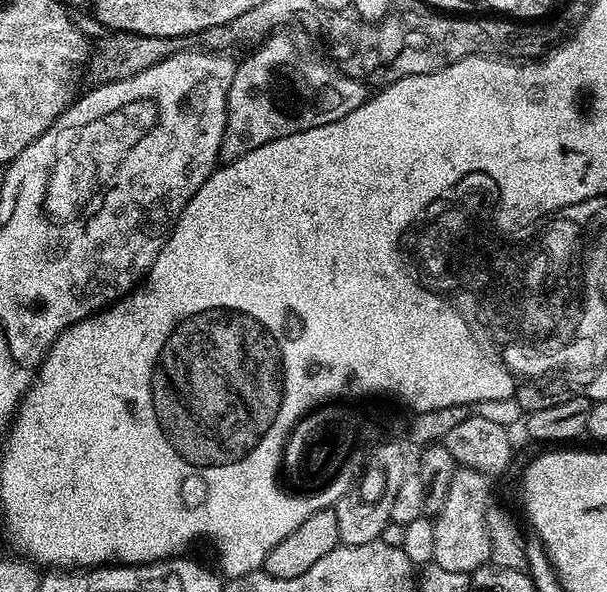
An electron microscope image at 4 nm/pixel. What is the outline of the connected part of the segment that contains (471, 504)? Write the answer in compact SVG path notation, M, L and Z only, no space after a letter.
M460 467L452 476L447 498L433 520L435 526L433 561L442 566L443 570L470 575L488 563L490 538L485 518L491 504L489 485L491 484L487 477L470 468Z

